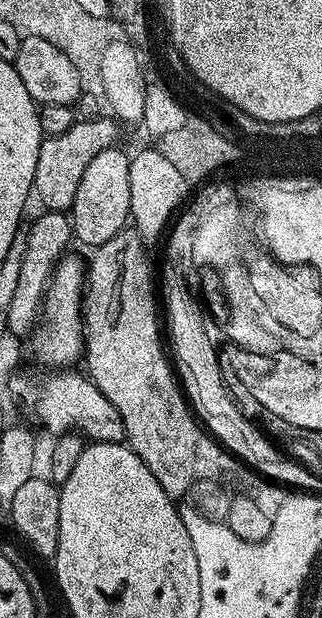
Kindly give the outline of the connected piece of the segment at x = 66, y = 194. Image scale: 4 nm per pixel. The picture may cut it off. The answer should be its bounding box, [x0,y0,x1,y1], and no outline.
[33,116,120,210]

